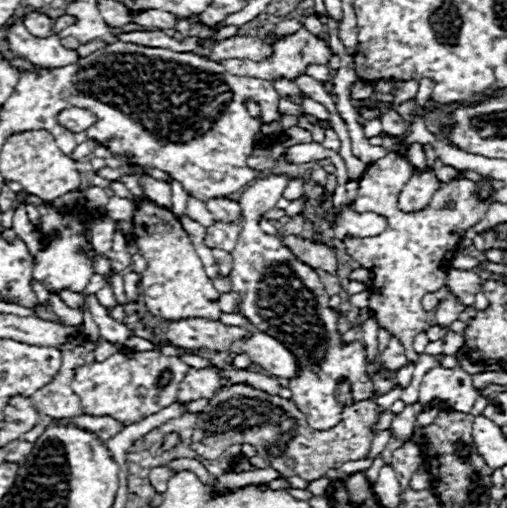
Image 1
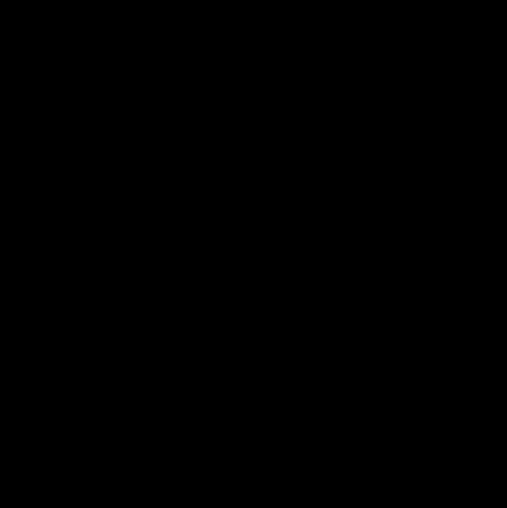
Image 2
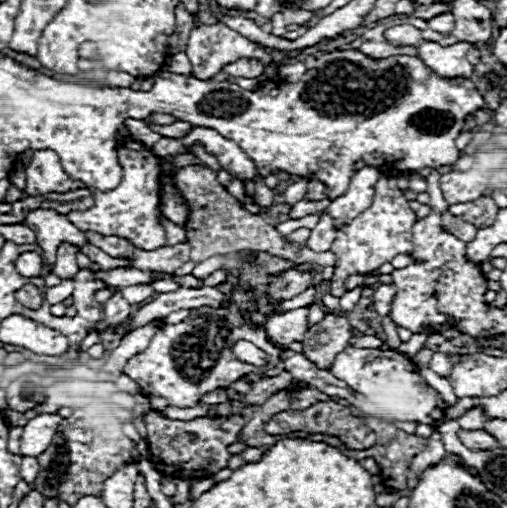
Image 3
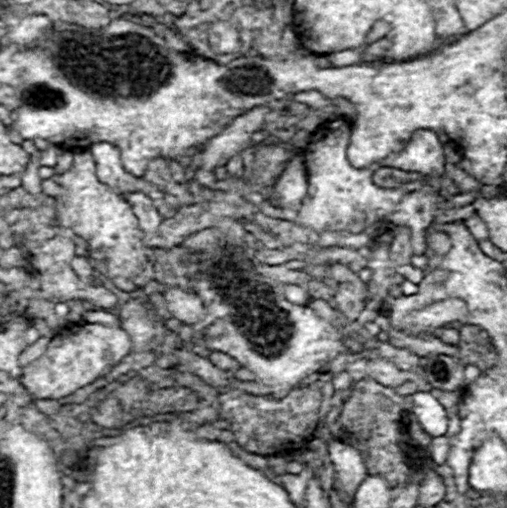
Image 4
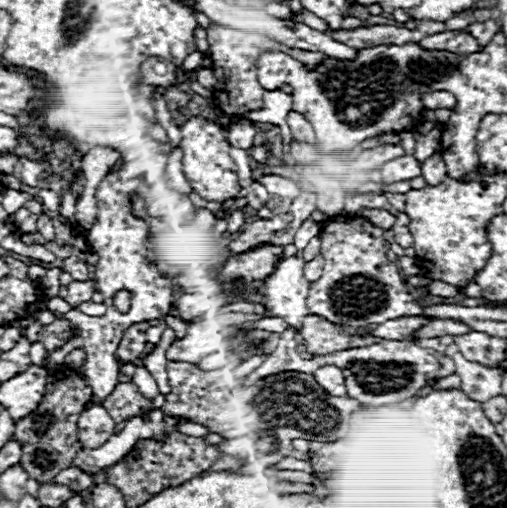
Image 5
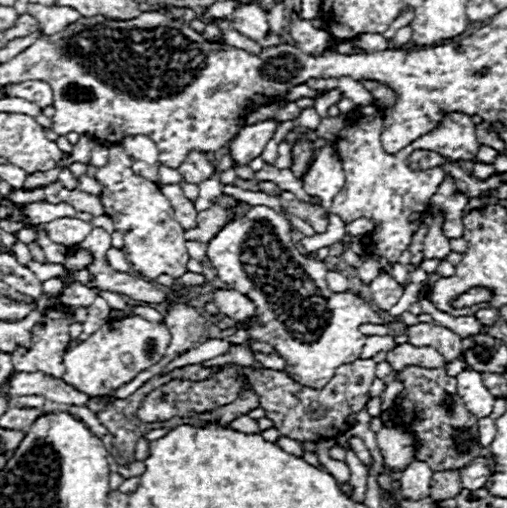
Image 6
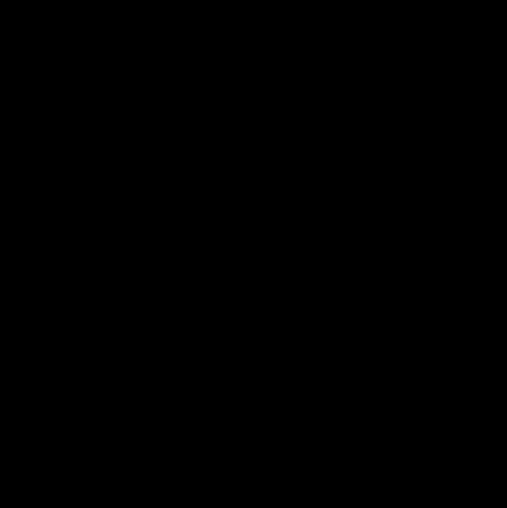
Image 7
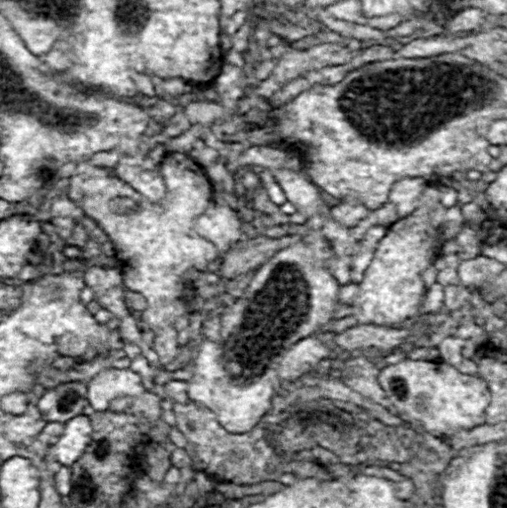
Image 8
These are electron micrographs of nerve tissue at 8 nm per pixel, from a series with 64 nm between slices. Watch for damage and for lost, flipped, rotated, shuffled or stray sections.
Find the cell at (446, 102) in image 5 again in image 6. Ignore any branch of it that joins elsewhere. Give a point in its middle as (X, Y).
(37, 92)

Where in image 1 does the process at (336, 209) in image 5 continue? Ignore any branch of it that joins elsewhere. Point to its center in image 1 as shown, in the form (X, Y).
(180, 113)

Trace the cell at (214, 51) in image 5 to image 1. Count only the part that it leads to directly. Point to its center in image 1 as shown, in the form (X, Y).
(290, 59)

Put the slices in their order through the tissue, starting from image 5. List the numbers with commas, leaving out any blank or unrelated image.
5, 1, 8, 6, 4, 3

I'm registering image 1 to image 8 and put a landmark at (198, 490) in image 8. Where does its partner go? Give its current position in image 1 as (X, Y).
(361, 488)

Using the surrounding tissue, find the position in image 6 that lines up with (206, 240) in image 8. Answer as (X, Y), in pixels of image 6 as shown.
(340, 194)

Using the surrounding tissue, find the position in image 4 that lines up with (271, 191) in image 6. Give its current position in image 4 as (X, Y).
(235, 203)

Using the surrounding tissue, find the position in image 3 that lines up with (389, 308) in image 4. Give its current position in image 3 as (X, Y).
(78, 330)

